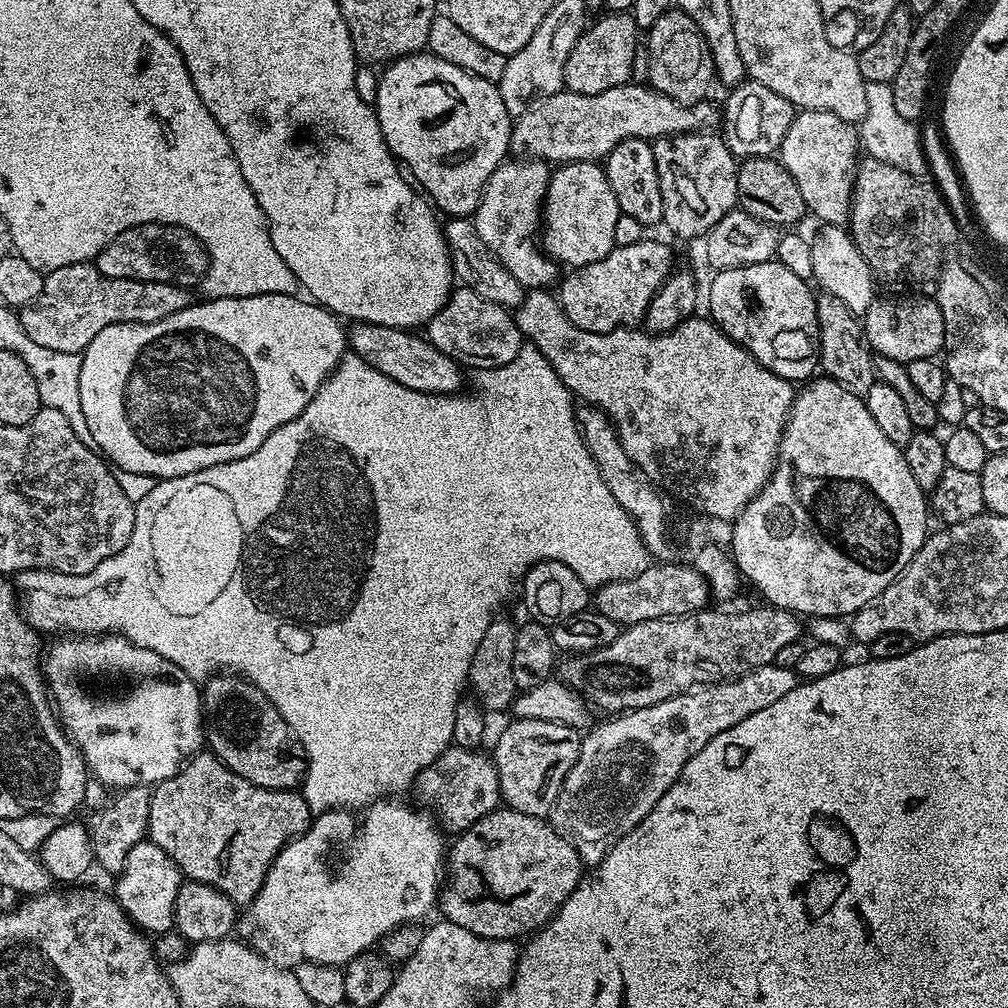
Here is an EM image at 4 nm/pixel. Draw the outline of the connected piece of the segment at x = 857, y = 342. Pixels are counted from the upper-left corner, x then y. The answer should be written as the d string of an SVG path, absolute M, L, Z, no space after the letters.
M825 291L816 296L816 317L820 331L818 364L823 375L837 380L852 392L868 392L878 377L874 371L874 353L864 336L863 323L846 306L846 302L842 302L842 298L834 298L834 294Z

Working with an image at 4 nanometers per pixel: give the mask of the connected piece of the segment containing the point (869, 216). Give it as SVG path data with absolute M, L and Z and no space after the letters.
M869 155L857 163L850 205L850 231L877 281L935 277L945 259L944 251L958 238L948 201L935 183L928 182Z

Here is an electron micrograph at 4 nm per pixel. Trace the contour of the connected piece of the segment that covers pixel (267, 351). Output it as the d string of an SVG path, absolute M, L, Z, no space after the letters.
M254 294L217 300L204 298L201 299L201 304L200 301L194 302L186 310L178 310L178 314L170 314L170 318L162 318L158 322L115 324L106 326L100 333L94 334L94 342L88 344L80 357L81 377L78 381L82 415L85 418L86 432L91 443L121 473L133 472L136 476L156 476L152 478L160 480L169 480L175 476L185 476L210 466L234 462L258 450L258 446L262 446L262 442L266 442L266 438L270 438L274 430L298 418L298 414L306 410L310 398L314 398L314 394L320 389L324 379L335 370L336 363L346 354L345 325L327 308L320 307L311 299L300 299L299 295L287 296L286 294Z

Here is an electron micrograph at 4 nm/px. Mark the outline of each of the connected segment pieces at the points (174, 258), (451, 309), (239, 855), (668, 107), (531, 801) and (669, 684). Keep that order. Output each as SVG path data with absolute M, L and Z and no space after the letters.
M138 222L111 237L104 246L94 257L94 263L101 274L110 278L170 282L192 290L208 272L208 252L204 243L177 224Z
M460 286L453 291L442 310L428 320L426 338L435 348L442 350L442 354L471 370L506 366L506 362L518 358L518 350L526 344L516 325L515 315L494 302L486 302L486 298L471 286Z
M201 750L161 784L151 789L147 839L157 844L189 880L214 886L238 906L246 906L258 894L274 858L308 828L314 814L296 790L279 792L254 786L225 766L211 751Z
M629 82L601 94L578 94L560 89L558 94L539 99L513 121L509 151L520 158L552 164L605 159L614 146L626 140L653 141L660 136L711 131L722 120L721 107L703 100L684 105L653 90L649 85Z
M513 719L511 723L501 730L496 749L490 752L492 763L498 770L503 803L522 814L547 817L562 790L566 774L570 774L578 758L581 733L564 724L541 720Z
M763 607L748 608L745 612L705 610L671 616L669 620L629 624L610 646L561 659L559 679L583 696L593 709L608 712L604 714L632 712L635 708L666 702L671 696L691 692L697 686L732 680L773 663L782 646L801 639L802 624L797 613Z

